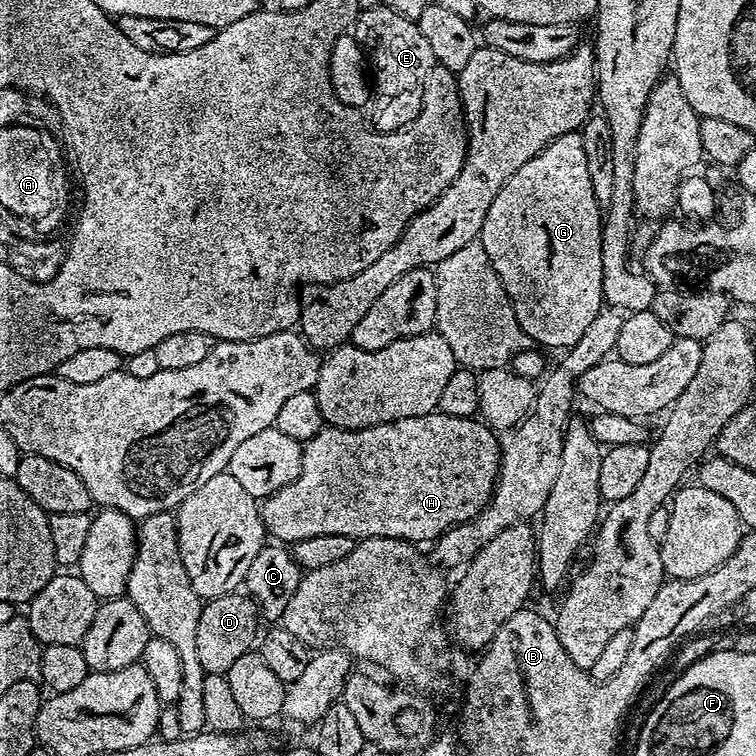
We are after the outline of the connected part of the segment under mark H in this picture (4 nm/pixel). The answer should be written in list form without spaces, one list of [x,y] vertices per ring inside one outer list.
[[[439,410],[430,414],[422,414],[418,418],[402,418],[394,422],[386,422],[358,430],[326,426],[303,445],[302,470],[294,478],[294,482],[282,486],[282,490],[278,490],[260,504],[260,517],[264,520],[265,533],[276,542],[295,542],[314,538],[318,534],[346,534],[357,542],[369,540],[375,536],[409,542],[435,541],[436,537],[442,535],[447,528],[452,528],[455,524],[465,524],[466,521],[475,518],[488,505],[492,491],[496,489],[496,476],[500,472],[502,444],[501,441],[496,441],[496,436],[497,433],[489,428],[483,419],[470,416],[451,416]]]

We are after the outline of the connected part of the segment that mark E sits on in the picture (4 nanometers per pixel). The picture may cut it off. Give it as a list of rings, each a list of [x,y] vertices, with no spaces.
[[[383,6],[366,8],[356,17],[354,37],[366,53],[371,71],[376,71],[370,101],[371,127],[378,132],[397,132],[399,128],[407,128],[424,108],[424,89],[434,63],[419,23],[402,18],[402,14],[394,14],[394,10]]]

